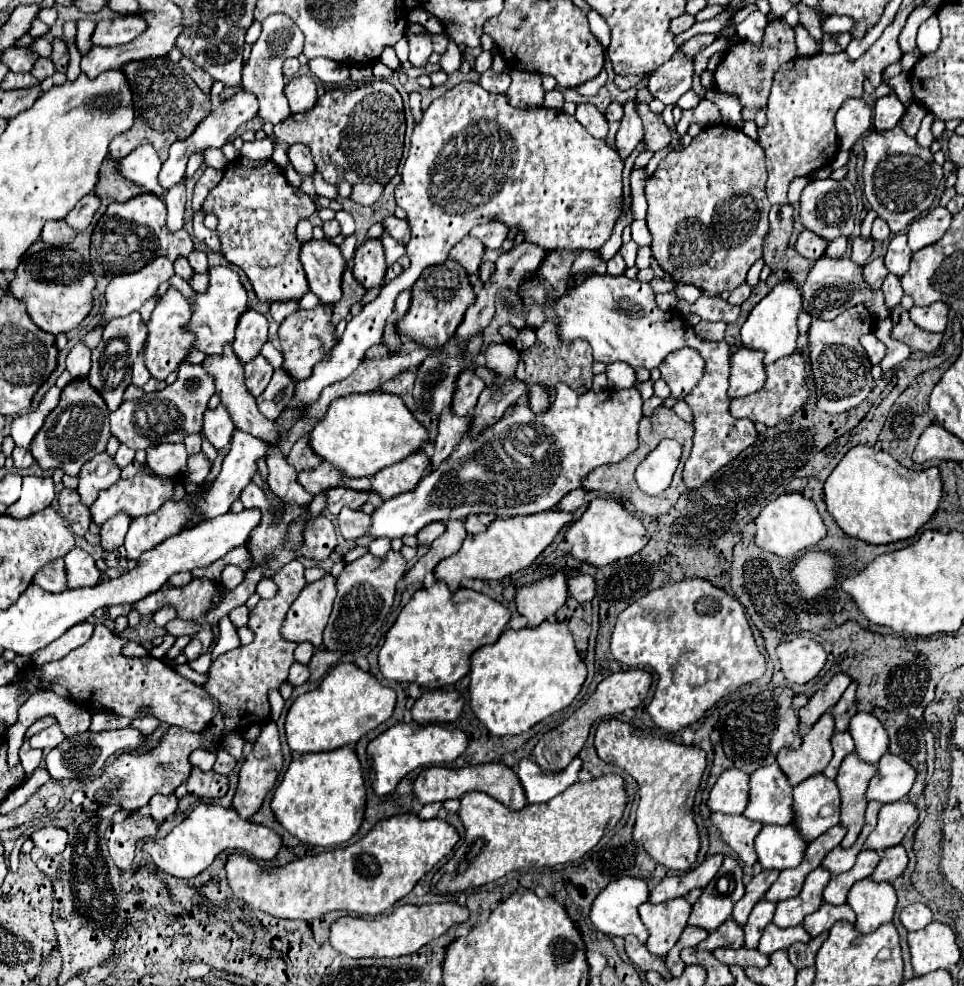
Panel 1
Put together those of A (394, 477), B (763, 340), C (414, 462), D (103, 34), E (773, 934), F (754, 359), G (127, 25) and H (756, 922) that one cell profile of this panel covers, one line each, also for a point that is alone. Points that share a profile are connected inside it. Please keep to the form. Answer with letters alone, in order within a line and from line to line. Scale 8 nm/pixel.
A C
B
D G
E
F
H

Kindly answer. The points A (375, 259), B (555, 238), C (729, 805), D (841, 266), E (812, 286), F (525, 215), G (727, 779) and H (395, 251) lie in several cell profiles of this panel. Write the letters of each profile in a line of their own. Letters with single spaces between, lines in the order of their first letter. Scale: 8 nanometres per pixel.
A
B F
C G
D E
H

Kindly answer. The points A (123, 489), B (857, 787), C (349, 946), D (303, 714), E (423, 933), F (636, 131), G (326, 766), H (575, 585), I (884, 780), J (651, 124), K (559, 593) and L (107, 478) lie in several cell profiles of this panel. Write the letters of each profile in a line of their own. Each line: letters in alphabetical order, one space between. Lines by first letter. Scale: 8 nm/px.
A
B
C E
D
F
G
H
I
J
K
L

